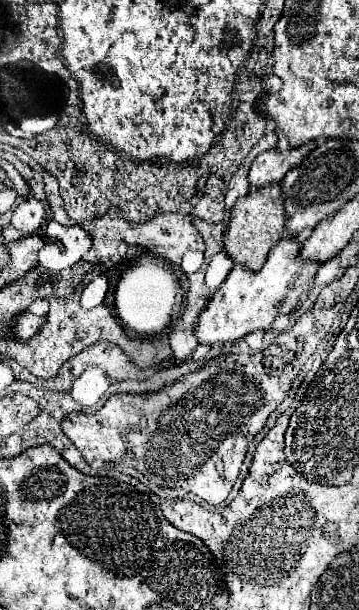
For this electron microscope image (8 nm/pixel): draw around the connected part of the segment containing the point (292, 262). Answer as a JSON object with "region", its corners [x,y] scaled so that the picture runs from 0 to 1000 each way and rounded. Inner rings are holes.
{"region":[[[802,385],[752,408],[747,425],[724,444],[685,444],[685,438],[652,434],[630,461],[591,484],[579,503],[557,513],[546,526],[540,539],[552,562],[596,566],[596,562],[663,559],[713,539],[747,543],[774,516],[791,513],[808,516],[825,507],[830,513],[841,513],[841,497],[858,497],[858,477],[869,470],[852,464],[875,461],[891,431],[836,425],[836,408],[841,408],[836,392],[808,392]]]}

